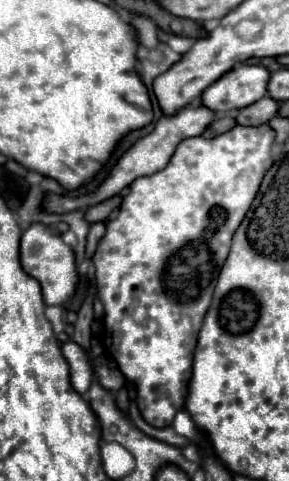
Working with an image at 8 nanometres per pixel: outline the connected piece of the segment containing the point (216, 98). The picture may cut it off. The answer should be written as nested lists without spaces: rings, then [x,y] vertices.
[[[237,64],[201,94],[201,106],[223,114],[245,108],[267,94],[269,72],[263,66]]]

